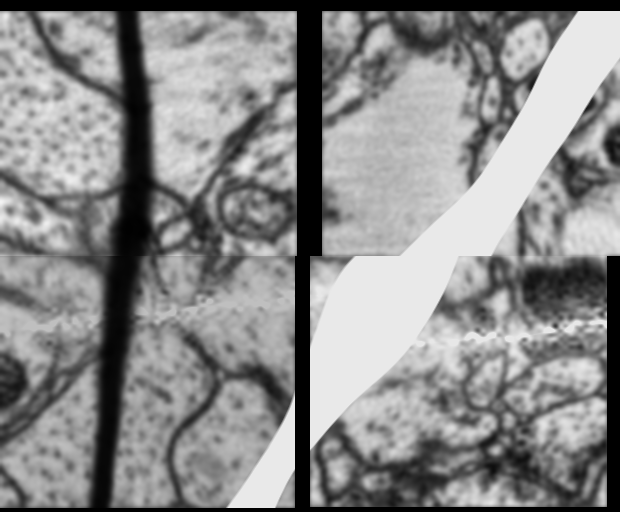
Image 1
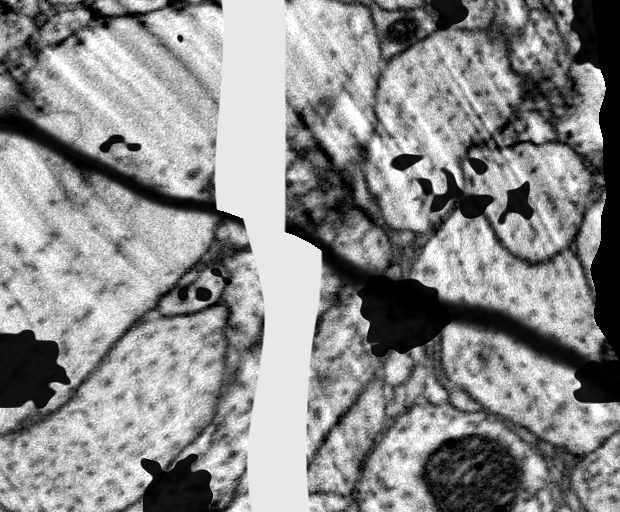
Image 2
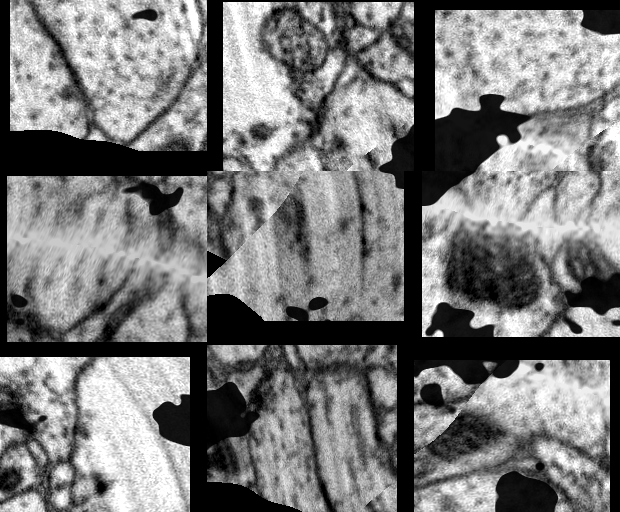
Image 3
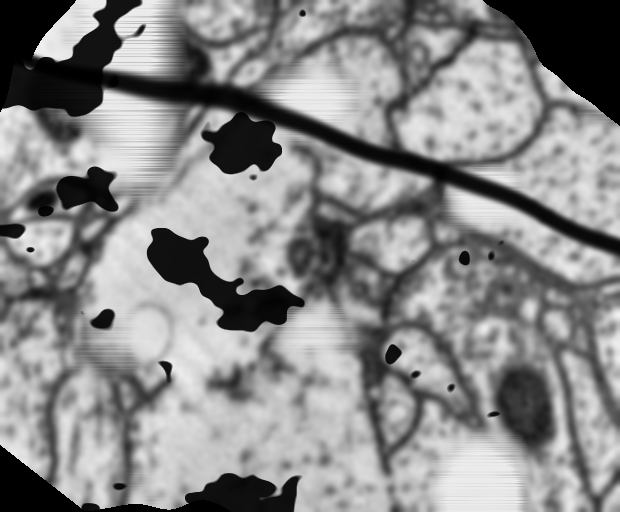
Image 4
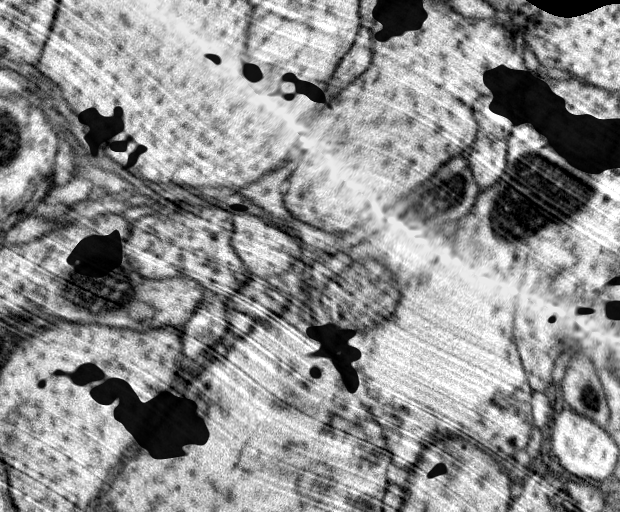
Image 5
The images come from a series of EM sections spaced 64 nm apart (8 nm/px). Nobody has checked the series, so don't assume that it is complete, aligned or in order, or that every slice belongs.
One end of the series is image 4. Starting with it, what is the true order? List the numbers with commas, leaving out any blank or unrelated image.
4, 2, 1, 3, 5

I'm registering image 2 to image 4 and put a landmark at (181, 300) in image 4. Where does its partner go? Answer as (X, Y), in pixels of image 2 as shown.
(108, 127)

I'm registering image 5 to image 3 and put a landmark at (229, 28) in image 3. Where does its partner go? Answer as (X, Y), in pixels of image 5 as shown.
(426, 300)

